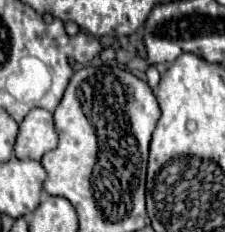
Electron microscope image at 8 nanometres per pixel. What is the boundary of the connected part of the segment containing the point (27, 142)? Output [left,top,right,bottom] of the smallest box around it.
[16,109,58,161]

